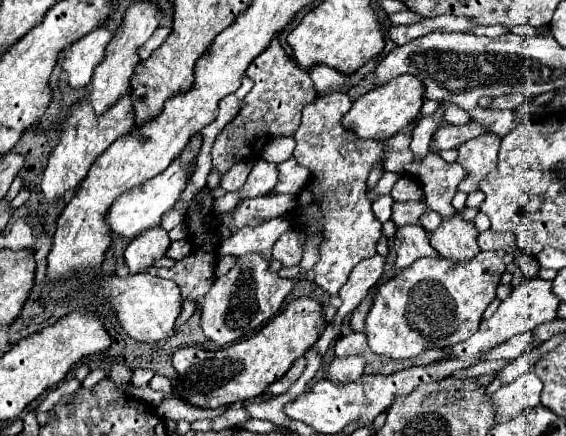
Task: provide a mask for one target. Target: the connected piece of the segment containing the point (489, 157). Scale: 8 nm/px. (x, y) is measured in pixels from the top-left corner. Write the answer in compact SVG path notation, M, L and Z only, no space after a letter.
M484 133L482 137L474 137L460 147L458 163L464 167L466 177L458 185L458 191L474 193L486 173L494 171L498 165L498 149L500 137L494 133Z

